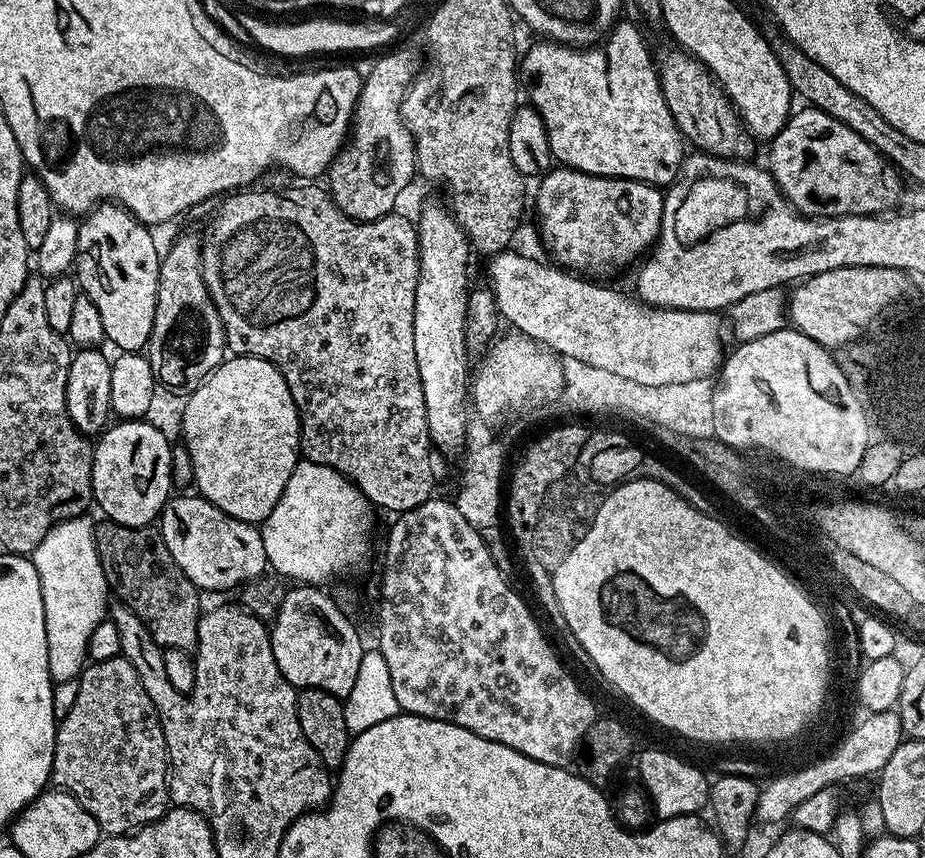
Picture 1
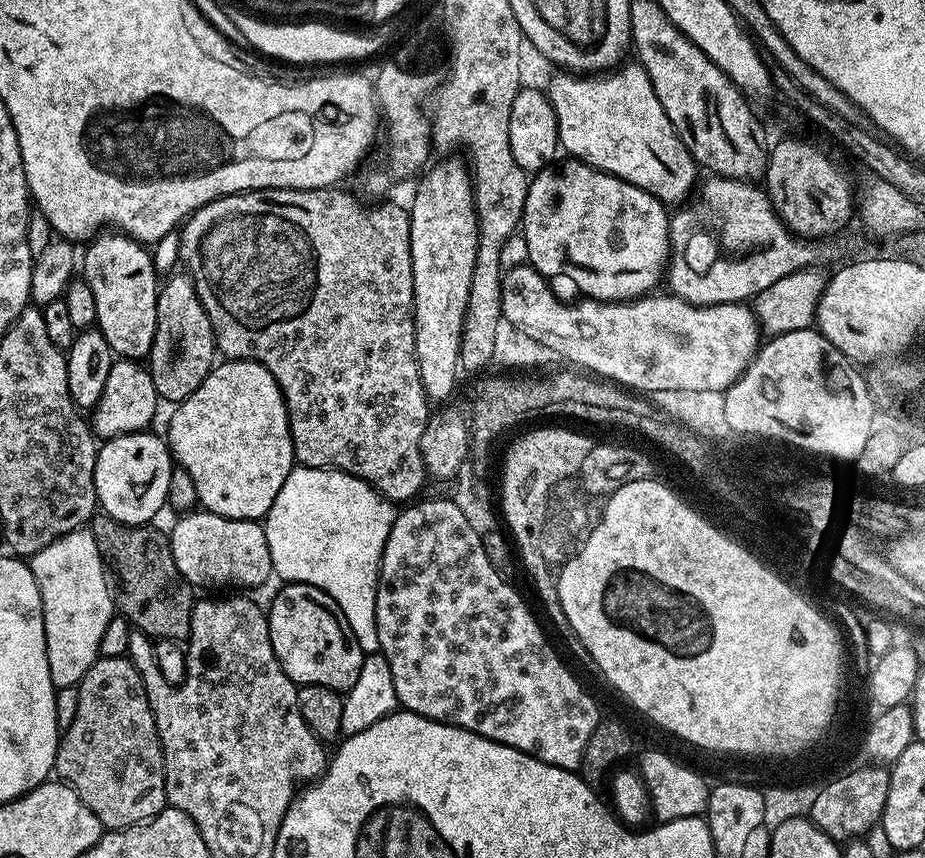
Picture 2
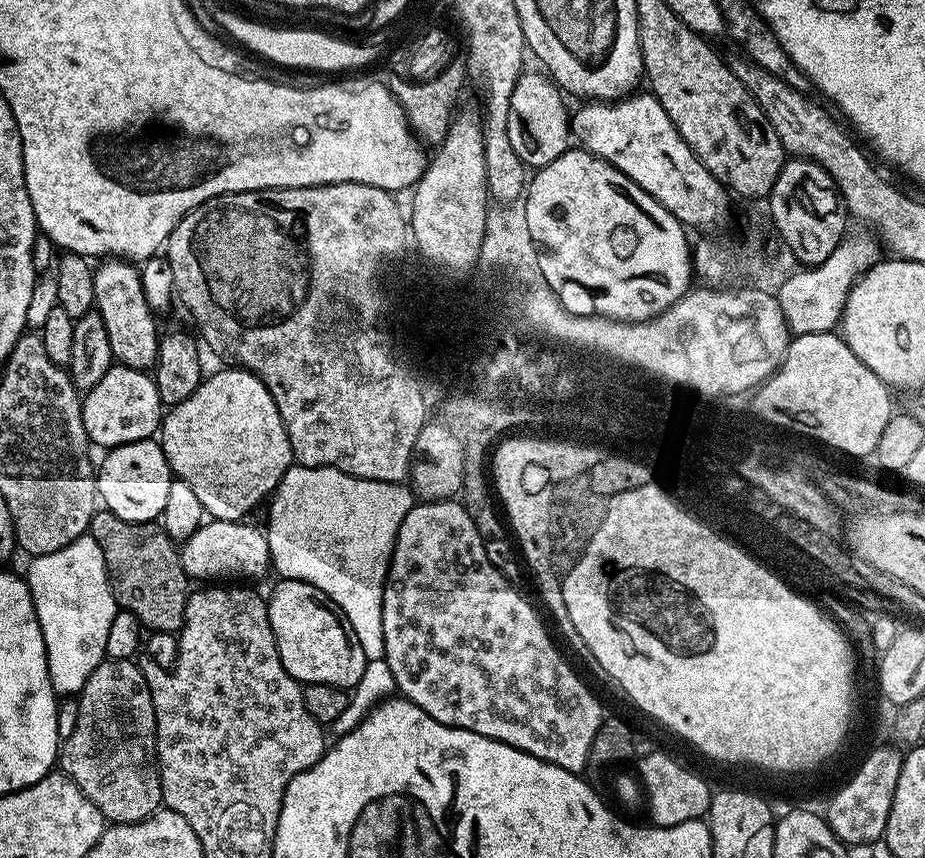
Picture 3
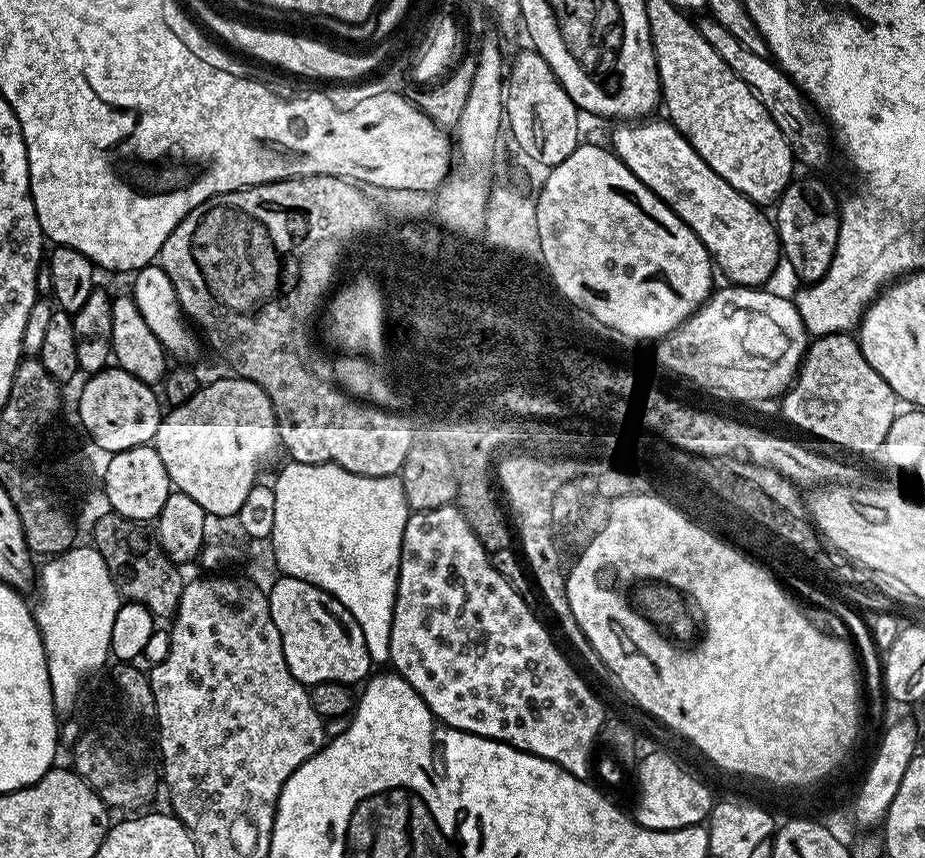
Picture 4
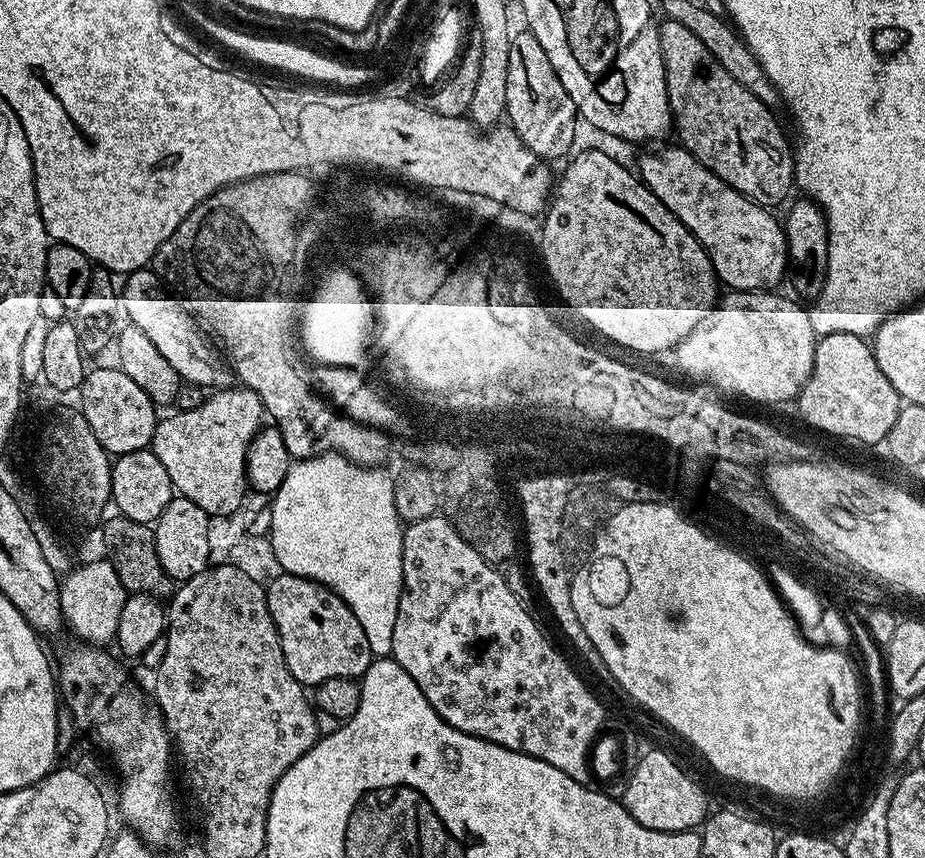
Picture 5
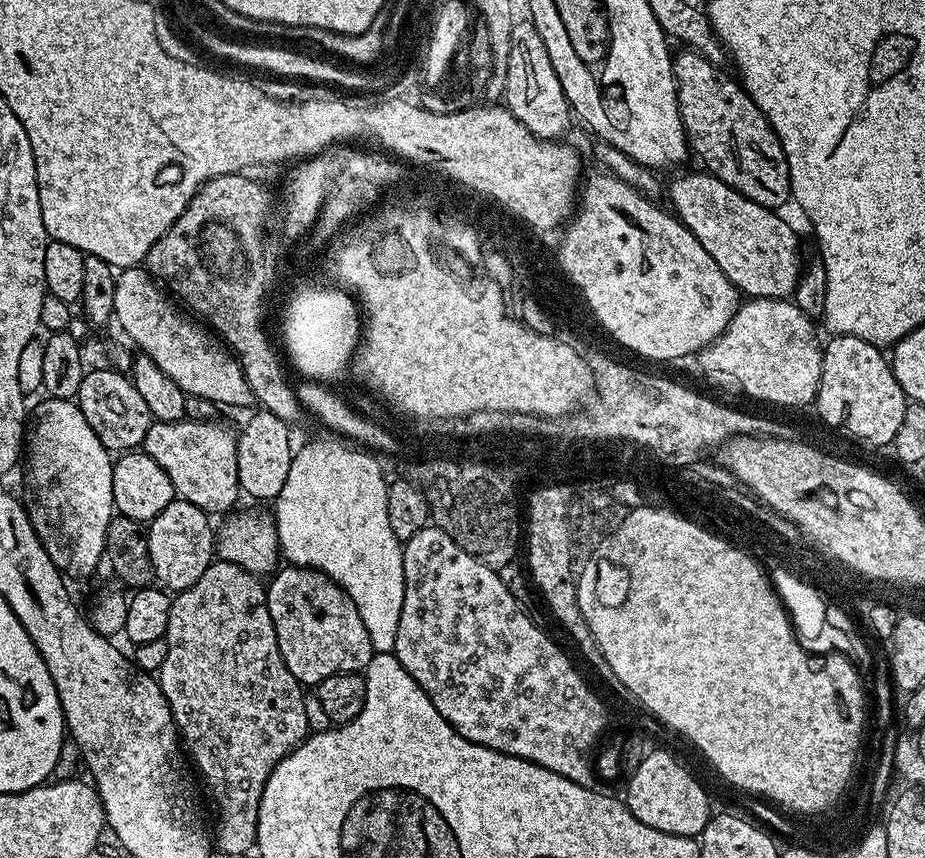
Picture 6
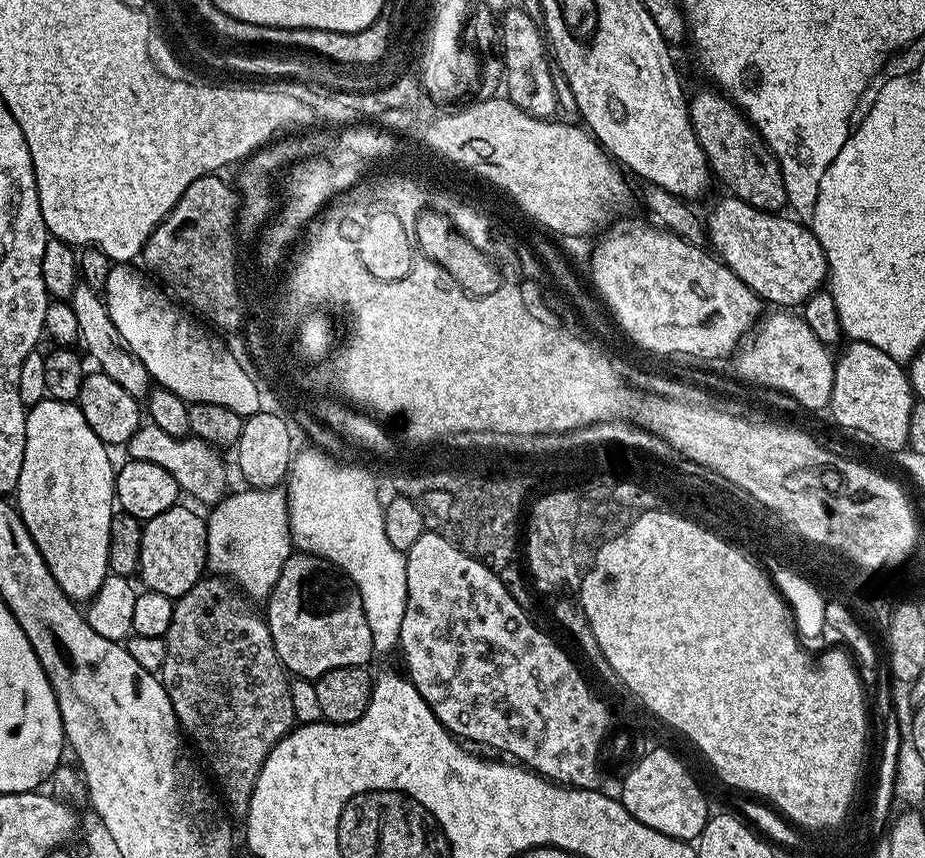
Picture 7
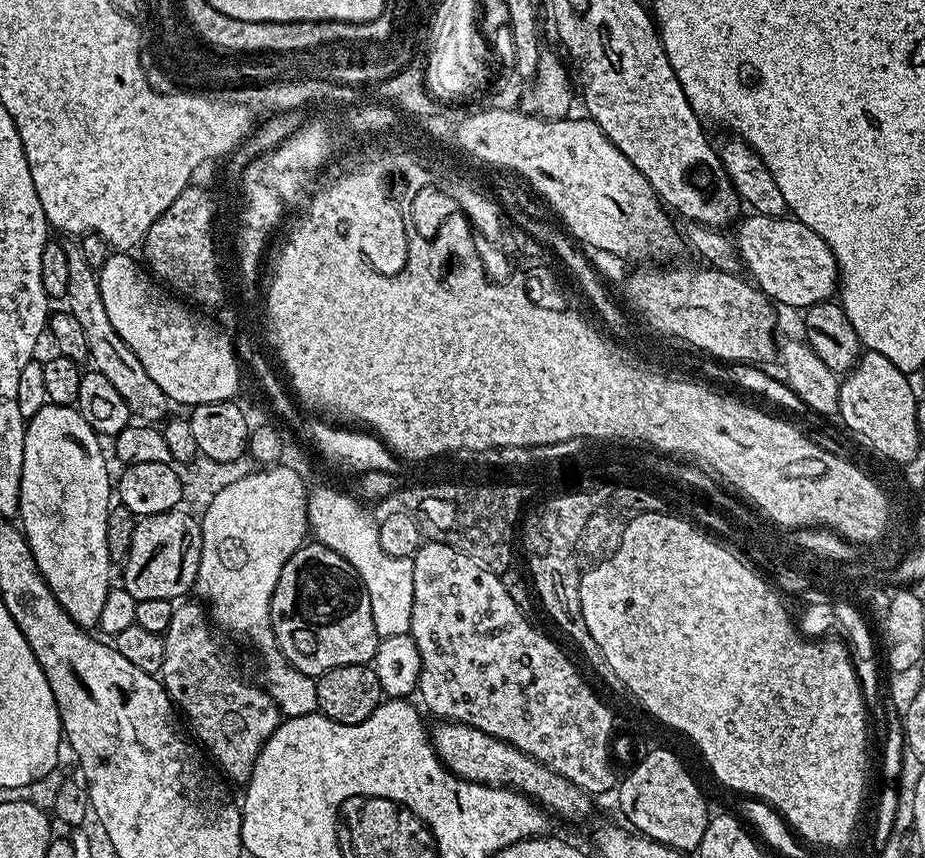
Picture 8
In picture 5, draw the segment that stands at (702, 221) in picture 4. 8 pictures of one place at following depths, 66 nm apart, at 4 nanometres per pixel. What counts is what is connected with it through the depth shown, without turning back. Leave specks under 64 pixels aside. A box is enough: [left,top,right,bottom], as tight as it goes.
[638,146,789,292]

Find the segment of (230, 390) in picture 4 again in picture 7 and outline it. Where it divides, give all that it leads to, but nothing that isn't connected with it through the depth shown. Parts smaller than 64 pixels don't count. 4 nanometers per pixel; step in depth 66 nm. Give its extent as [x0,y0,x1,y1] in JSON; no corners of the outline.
[126,422,228,506]

